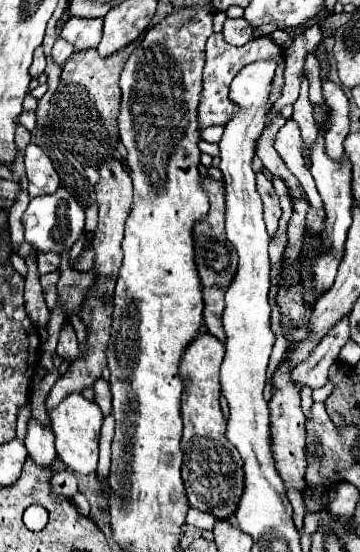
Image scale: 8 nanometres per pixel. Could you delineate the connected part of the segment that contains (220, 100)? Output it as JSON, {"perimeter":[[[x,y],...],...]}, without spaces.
{"perimeter":[[[211,34],[207,40],[207,62],[203,68],[203,92],[201,92],[201,104],[199,104],[199,126],[201,128],[209,128],[215,124],[225,124],[229,122],[229,118],[233,116],[233,110],[237,110],[237,106],[233,106],[233,102],[229,102],[229,84],[233,82],[235,74],[239,74],[239,70],[251,62],[257,60],[275,60],[277,62],[277,74],[273,78],[273,86],[271,86],[271,94],[269,94],[269,104],[273,104],[281,94],[283,94],[283,70],[285,70],[285,52],[281,46],[277,46],[269,36],[263,38],[255,38],[253,42],[247,42],[245,46],[229,46],[223,40],[223,34]]]}

